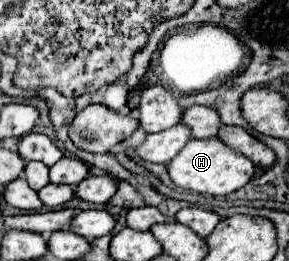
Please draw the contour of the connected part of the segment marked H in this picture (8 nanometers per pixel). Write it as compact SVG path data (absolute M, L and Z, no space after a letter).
M192 138L182 148L182 152L178 152L178 156L168 164L168 174L176 186L210 196L222 196L242 188L254 176L254 170L256 166L252 164L250 158L226 146L220 138L206 138L206 140Z

